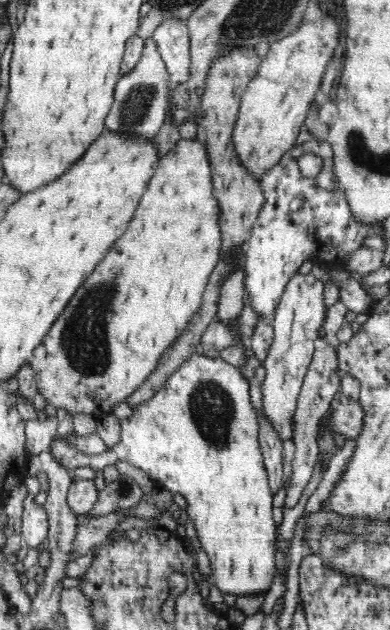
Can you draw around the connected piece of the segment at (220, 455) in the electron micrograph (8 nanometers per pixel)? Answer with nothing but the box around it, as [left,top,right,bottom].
[49,354,277,601]

